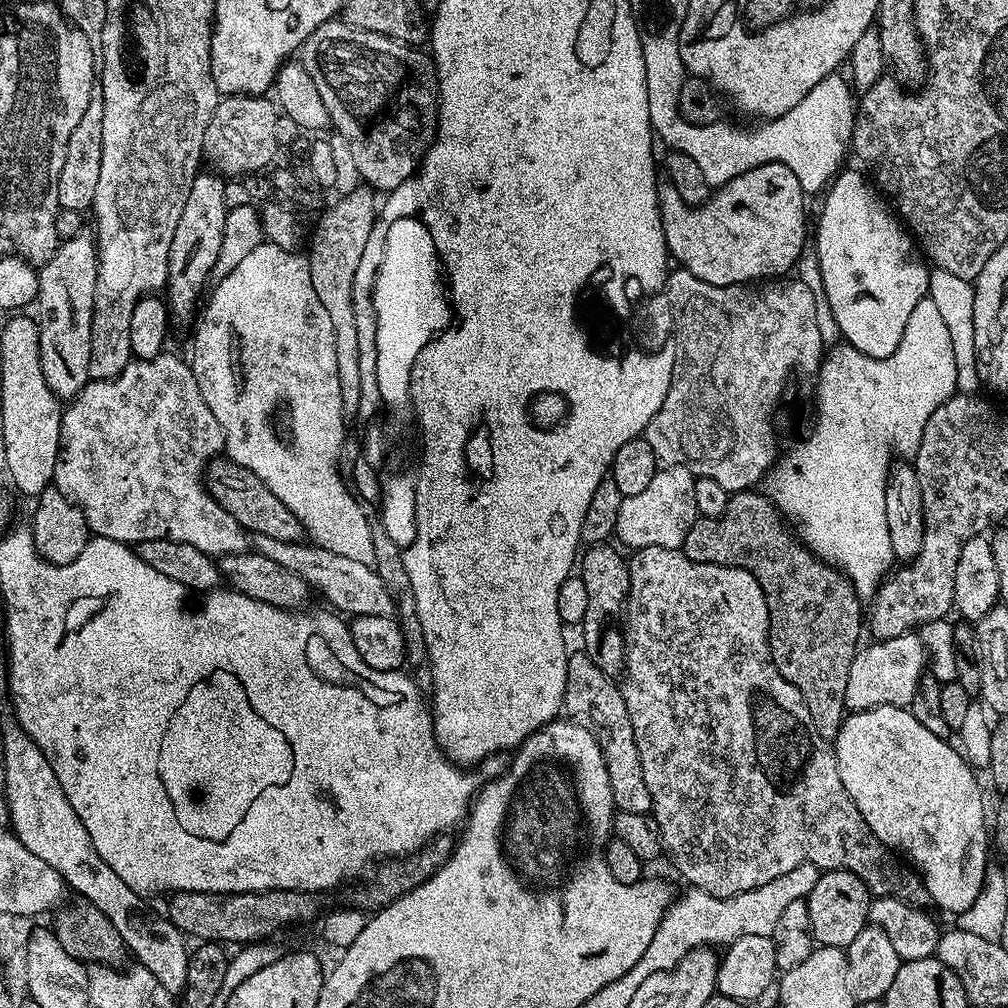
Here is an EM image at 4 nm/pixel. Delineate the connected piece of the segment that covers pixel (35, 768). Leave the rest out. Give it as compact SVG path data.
M9 722L4 728L2 743L5 746L5 794L11 831L30 854L54 866L69 889L80 895L77 897L102 910L102 914L114 922L114 930L122 934L122 942L139 967L150 970L168 992L183 992L190 955L189 945L184 945L184 933L170 923L167 915L160 913L159 916L141 893L130 890L130 886L102 862L102 854L94 850L90 834L86 834L86 826L82 826L82 818L74 814L74 806L70 806L58 782L54 766L50 766L46 754L32 741L30 734L23 732L19 724Z

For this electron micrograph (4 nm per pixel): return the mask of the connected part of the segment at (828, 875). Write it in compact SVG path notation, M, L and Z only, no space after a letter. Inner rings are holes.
M846 870L821 871L818 882L814 882L814 890L806 897L810 910L810 926L812 939L817 945L838 947L846 950L862 930L869 927L870 906L873 895L868 887L853 872Z

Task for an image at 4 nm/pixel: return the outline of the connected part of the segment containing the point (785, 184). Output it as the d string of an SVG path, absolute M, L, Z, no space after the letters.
M770 162L738 174L697 205L687 204L667 178L657 179L656 189L669 257L694 278L714 286L750 284L783 277L801 263L810 224L804 221L806 193L789 166Z

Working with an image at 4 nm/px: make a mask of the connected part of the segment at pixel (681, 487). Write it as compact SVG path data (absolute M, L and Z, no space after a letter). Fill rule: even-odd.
M686 466L661 467L641 492L625 496L622 510L618 510L615 539L620 539L619 543L628 550L646 546L683 549L686 534L698 519L694 502L695 480Z

